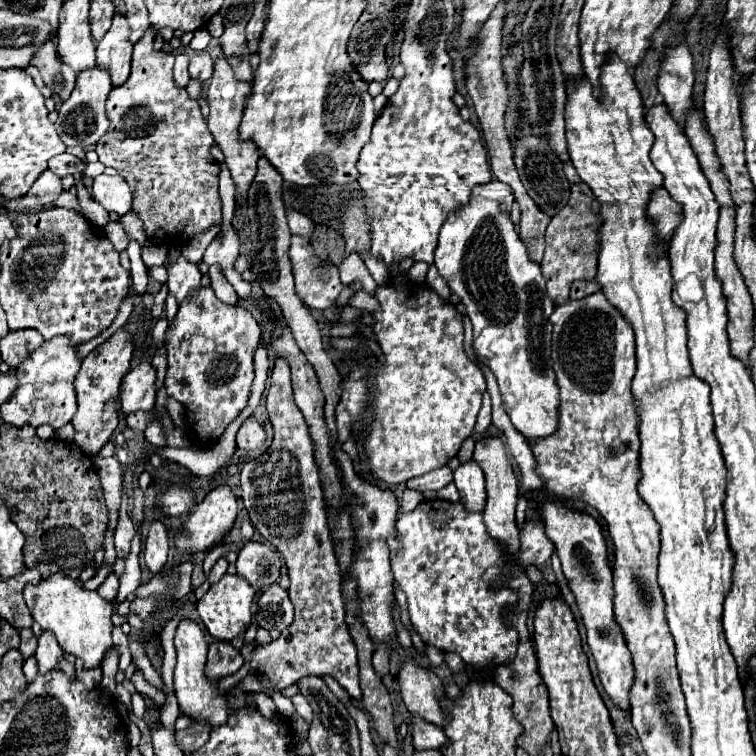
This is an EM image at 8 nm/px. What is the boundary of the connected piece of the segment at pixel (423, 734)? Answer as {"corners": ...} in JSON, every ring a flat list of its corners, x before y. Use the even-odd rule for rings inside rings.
{"corners":[[412,716,412,744,416,750,436,750,448,744,448,738,444,736,440,726,430,724,420,716]]}

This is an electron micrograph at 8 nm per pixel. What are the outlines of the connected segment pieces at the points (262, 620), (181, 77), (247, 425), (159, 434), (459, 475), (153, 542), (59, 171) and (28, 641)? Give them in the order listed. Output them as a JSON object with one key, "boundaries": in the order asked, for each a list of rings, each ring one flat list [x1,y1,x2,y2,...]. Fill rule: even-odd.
{"boundaries":[[[272,584,270,588,266,588,262,598,258,600,258,612,256,612,258,626,282,632,292,624,292,620,294,620,294,608,288,598,288,592,280,588,280,584]],[[180,52,176,54,176,64,174,64,174,82,178,88,186,88,190,82,190,74,188,74,188,54]],[[246,418,244,424,240,426,238,434,236,434,236,444,238,448,242,450,254,450,258,446,262,446,266,440,266,434,264,434,264,428,256,422,256,418]],[[150,422,144,436,152,446,158,446,158,448,166,446,166,436,164,436,164,430,162,430,162,426,158,422]],[[474,460,460,464,454,472,454,484,460,492,460,502,468,512,482,512,486,506,486,486,484,472]],[[152,522,144,544,144,560,152,574,158,574,168,562,168,534,162,522]],[[62,152,62,154,54,156,54,158,50,158,48,168,50,168,56,176,60,176,60,178,62,178,62,176,68,176,68,174,80,176,80,172,84,170,84,162,82,162,80,158,76,158,76,156,68,154,68,152]],[[30,628,20,630,20,646,18,646,18,650,22,652,22,656,32,656,34,650,36,650,36,642,38,642,38,638,34,636,34,632]]]}

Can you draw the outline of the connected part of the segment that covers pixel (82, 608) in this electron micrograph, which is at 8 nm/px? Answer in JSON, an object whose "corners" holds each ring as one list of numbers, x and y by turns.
{"corners":[[50,574,38,584,24,586,24,600,30,608,32,618,44,628,54,632,64,652,84,660,84,668,102,664,102,658,112,648,112,604,100,598,96,592,84,588,80,580,72,580,66,574]]}

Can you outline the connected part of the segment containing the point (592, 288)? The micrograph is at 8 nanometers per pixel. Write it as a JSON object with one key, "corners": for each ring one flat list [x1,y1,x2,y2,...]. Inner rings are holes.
{"corners":[[574,282,572,288,570,288,570,300,586,298,586,296,598,292,598,290,600,290,598,282]]}

